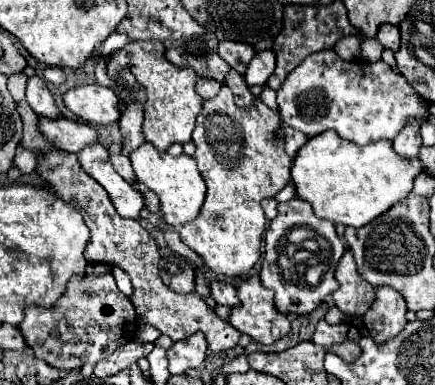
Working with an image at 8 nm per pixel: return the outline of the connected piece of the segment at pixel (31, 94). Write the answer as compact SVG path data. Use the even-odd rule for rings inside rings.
M38 75L30 77L28 83L26 83L26 101L38 115L60 117L60 111L58 111L58 107L54 103L54 97L46 87L46 81L42 77L38 77Z

